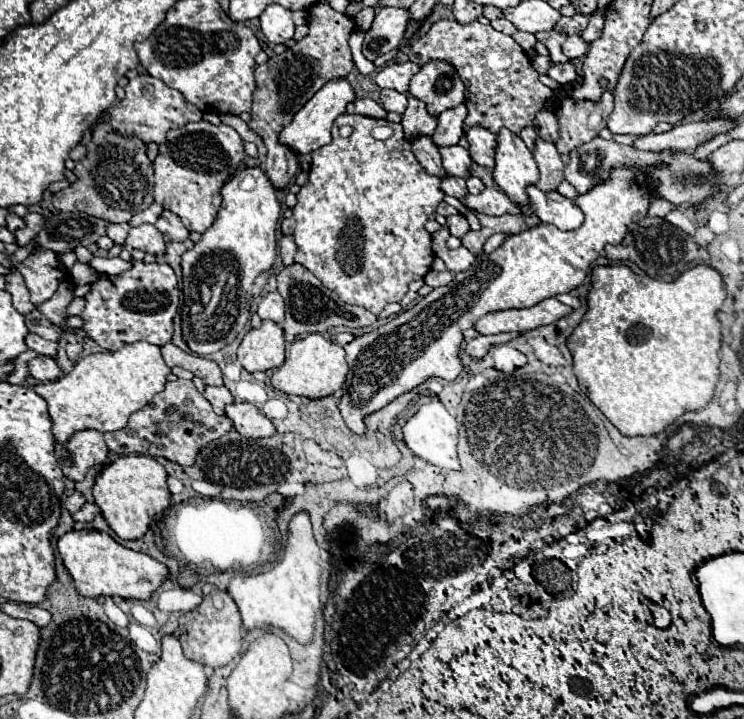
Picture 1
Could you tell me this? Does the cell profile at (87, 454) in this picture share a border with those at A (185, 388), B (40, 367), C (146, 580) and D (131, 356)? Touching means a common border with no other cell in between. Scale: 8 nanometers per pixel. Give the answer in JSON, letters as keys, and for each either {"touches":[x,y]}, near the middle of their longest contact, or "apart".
{"A":{"touches":[105,443]},"B":"apart","C":"apart","D":{"touches":[80,430]}}

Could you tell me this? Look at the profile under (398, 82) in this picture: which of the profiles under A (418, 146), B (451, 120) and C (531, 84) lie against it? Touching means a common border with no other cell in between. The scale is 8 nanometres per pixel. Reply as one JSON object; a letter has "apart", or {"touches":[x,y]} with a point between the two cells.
{"A":"apart","B":"apart","C":{"touches":[414,62]}}

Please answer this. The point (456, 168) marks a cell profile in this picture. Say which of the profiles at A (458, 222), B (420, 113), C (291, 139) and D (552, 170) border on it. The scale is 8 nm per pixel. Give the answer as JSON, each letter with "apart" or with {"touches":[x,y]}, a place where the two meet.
{"A":"apart","B":"apart","C":"apart","D":"apart"}

